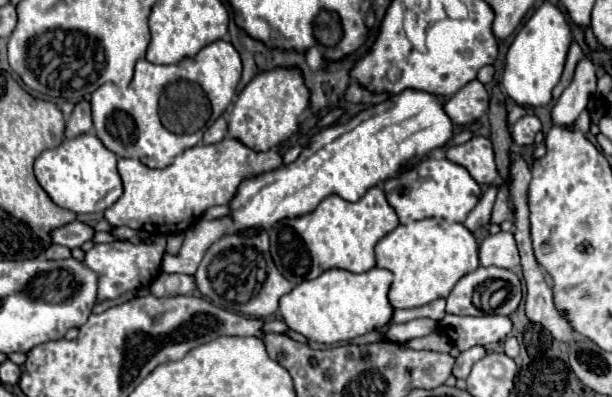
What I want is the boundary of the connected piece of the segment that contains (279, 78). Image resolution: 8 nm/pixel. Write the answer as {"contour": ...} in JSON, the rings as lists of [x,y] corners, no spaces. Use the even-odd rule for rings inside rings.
{"contour":[[[273,68],[255,76],[239,94],[229,114],[229,136],[237,138],[255,152],[267,152],[283,144],[299,130],[299,116],[309,108],[311,92],[299,68]]]}

